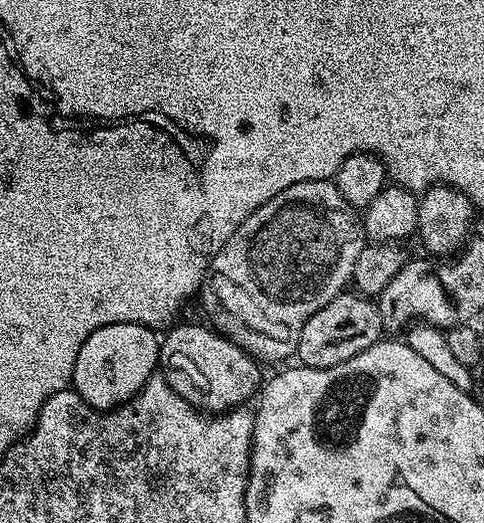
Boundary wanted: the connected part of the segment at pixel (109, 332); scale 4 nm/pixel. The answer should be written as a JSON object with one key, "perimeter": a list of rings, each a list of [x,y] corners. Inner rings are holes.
{"perimeter":[[[130,322],[102,326],[102,330],[94,330],[94,334],[82,342],[82,350],[78,350],[78,360],[74,362],[71,387],[91,408],[116,408],[140,392],[154,374],[144,361],[144,352],[159,351],[160,340],[153,329]]]}

